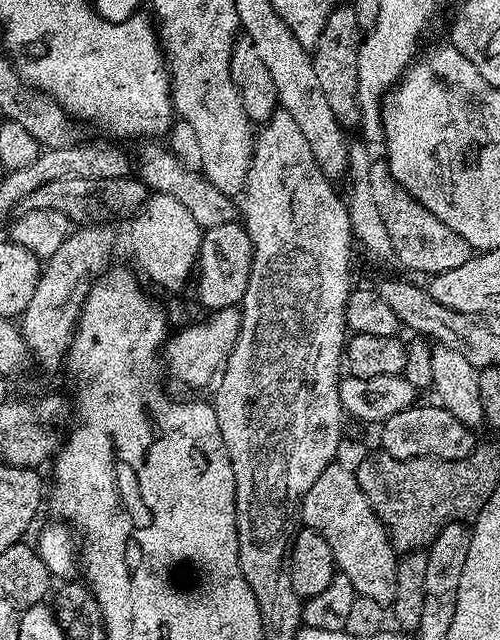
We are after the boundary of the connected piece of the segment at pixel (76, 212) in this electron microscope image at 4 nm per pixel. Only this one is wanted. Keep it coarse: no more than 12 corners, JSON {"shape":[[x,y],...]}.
{"shape":[[135,176],[62,178],[19,202],[19,214],[56,210],[134,216],[148,197]]}

